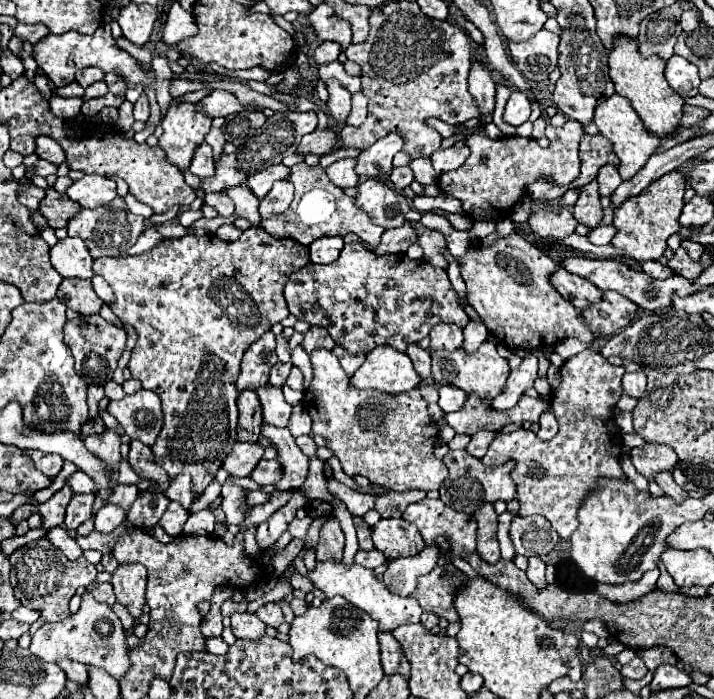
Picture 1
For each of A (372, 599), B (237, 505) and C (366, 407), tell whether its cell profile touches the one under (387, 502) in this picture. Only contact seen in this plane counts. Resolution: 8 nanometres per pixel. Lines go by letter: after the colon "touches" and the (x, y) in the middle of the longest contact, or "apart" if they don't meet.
A: apart
B: apart
C: touches (408, 489)

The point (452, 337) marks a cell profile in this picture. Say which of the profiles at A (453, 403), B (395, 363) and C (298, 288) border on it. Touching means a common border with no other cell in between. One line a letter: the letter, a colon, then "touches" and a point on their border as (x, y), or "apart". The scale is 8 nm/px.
A: apart
B: apart
C: touches (445, 323)

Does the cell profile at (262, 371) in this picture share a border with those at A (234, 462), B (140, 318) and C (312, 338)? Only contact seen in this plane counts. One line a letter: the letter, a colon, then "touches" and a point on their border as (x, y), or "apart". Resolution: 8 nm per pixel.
A: apart
B: touches (243, 356)
C: apart

